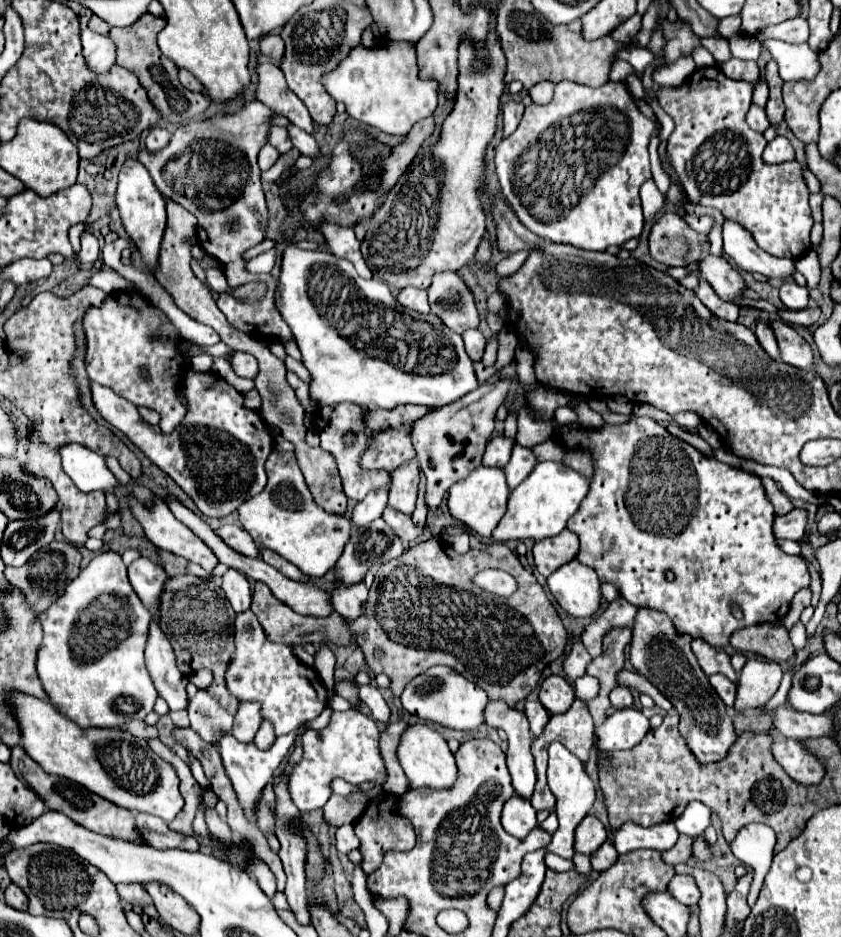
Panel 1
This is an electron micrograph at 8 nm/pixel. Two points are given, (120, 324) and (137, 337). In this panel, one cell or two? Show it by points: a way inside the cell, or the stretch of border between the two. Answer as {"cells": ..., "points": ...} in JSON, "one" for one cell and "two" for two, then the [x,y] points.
{"cells":"one","points":[[125,334]]}

